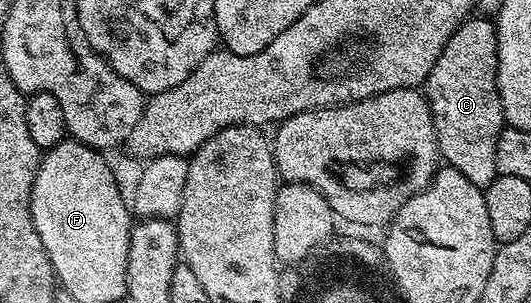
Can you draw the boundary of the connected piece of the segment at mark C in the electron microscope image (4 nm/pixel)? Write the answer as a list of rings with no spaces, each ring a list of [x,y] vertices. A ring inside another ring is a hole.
[[[470,16],[454,31],[451,39],[447,39],[425,80],[423,92],[431,107],[440,160],[448,168],[459,171],[459,175],[471,179],[471,183],[482,187],[492,183],[499,175],[495,167],[495,147],[506,124],[497,90],[497,26],[488,16]]]

